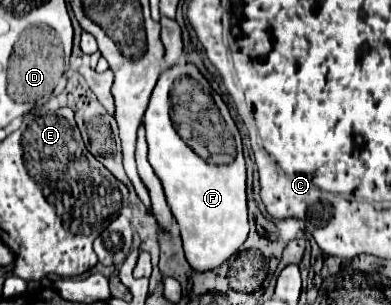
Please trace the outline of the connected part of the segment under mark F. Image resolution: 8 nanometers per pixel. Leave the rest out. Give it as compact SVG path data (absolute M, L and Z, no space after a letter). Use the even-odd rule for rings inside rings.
M176 65L162 71L150 105L144 115L146 141L148 141L148 161L154 173L160 177L172 215L178 221L184 251L188 263L196 271L208 271L218 267L222 261L230 259L240 251L248 237L248 207L246 207L246 165L242 153L228 165L216 165L200 155L196 155L176 133L170 117L168 89L172 89L174 79L188 77L188 65ZM168 73L172 73L171 86L168 85Z

